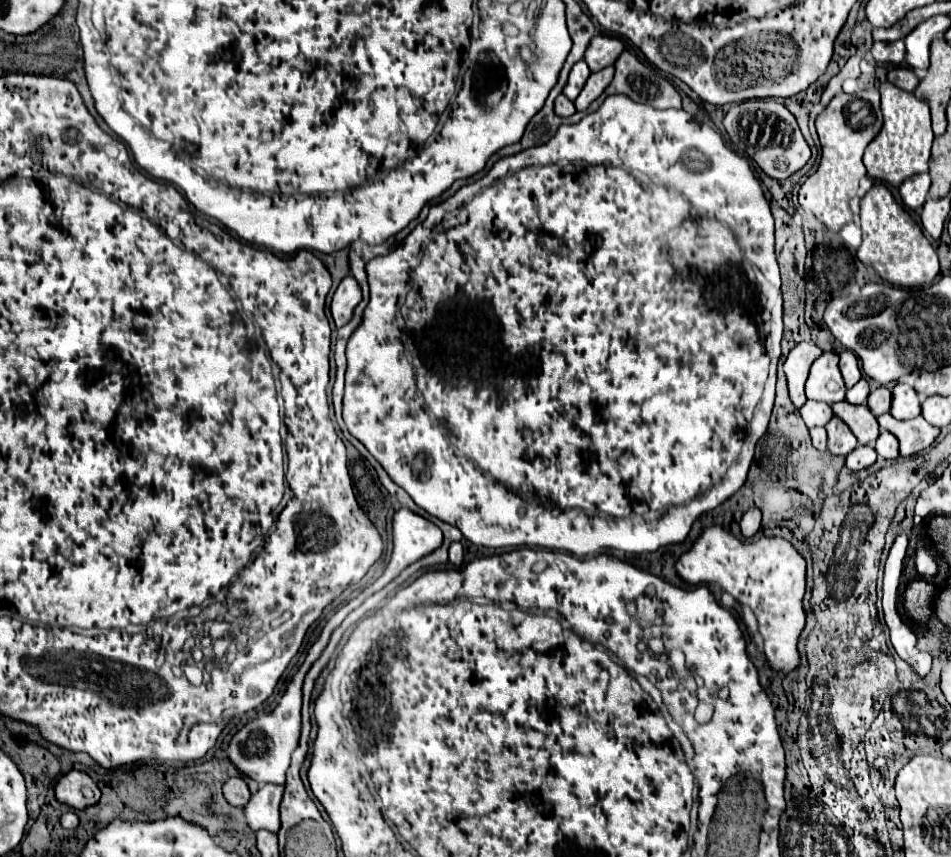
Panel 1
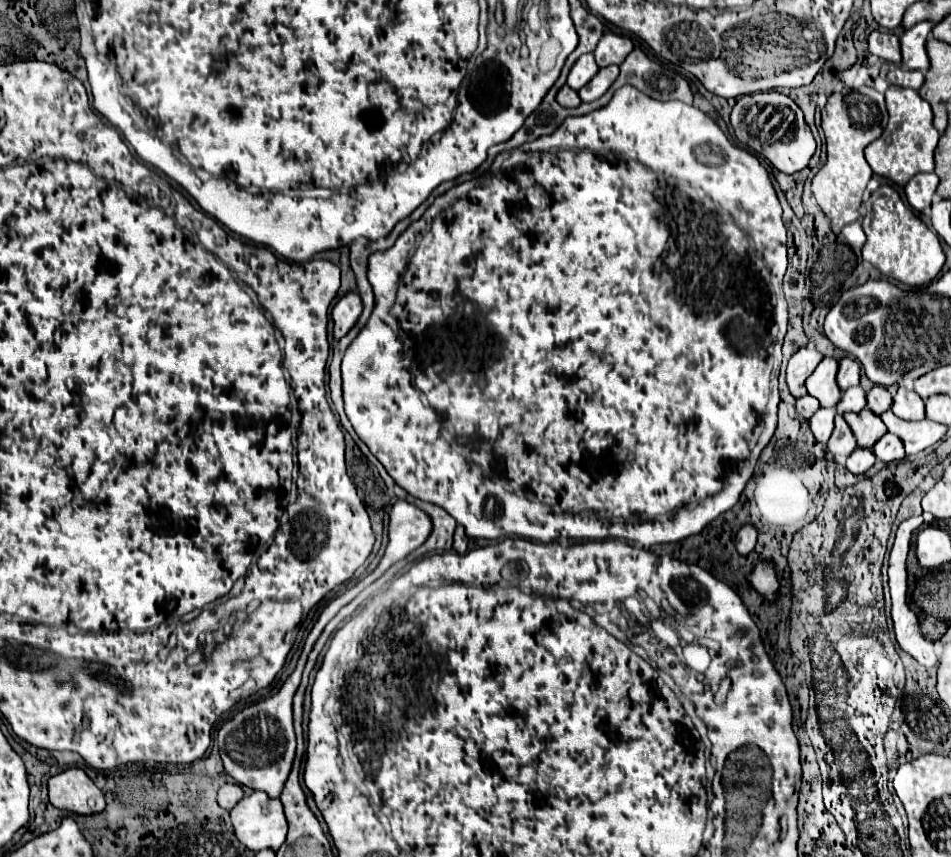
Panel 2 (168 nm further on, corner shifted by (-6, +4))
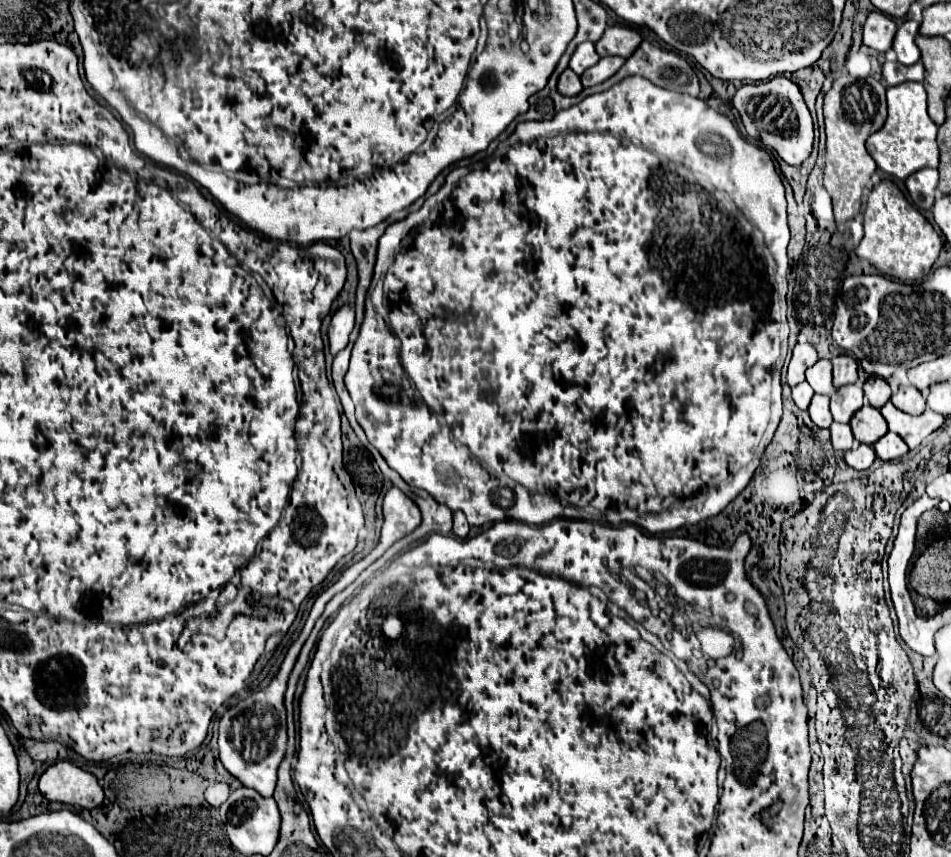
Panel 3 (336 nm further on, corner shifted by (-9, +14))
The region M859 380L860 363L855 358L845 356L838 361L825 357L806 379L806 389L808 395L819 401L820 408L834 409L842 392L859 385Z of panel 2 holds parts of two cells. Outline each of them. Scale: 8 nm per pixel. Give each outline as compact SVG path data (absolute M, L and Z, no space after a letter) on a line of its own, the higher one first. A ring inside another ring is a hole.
M845 356L839 360L838 371L836 371L836 382L839 390L844 392L851 387L859 385L860 380L860 363L852 358Z
M825 357L817 365L813 374L806 379L808 395L815 397L820 403L820 408L834 409L841 399L842 391L836 382L836 371L839 362L833 357Z

